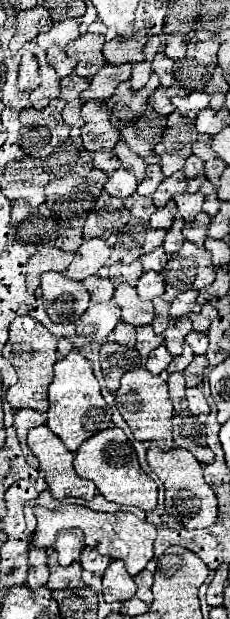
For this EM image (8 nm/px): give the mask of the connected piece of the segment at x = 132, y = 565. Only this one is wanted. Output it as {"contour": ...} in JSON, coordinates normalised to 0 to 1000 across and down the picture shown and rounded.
{"contour":[[[152,816],[152,835],[161,835],[161,855],[135,880],[152,884],[222,884],[257,861],[300,855],[361,855],[370,858],[370,877],[404,887],[422,887],[439,897],[535,903],[552,926],[596,929],[630,919],[648,903],[665,900],[665,874],[674,874],[674,848],[613,842],[561,826],[509,826],[509,829],[439,829],[404,826],[361,816],[274,816],[257,822],[196,822],[178,816]]]}

